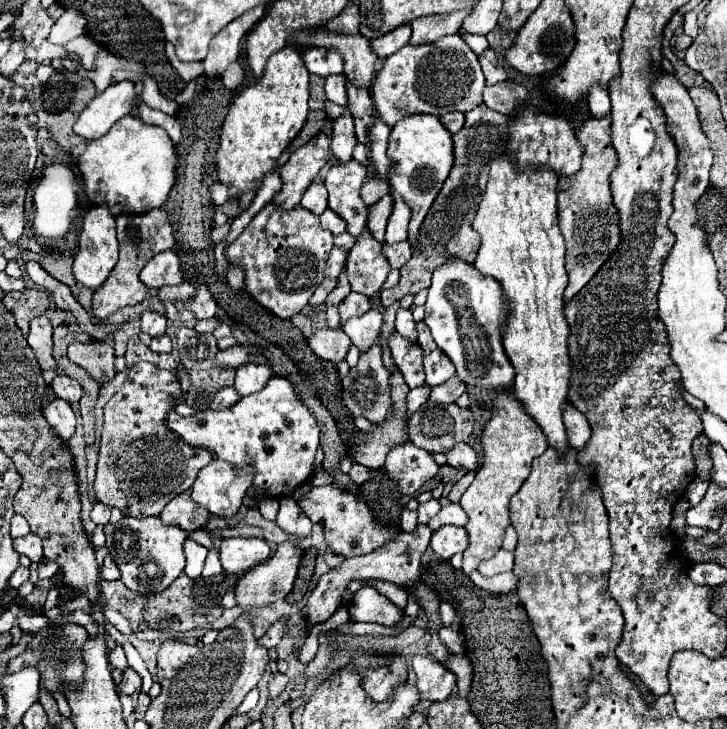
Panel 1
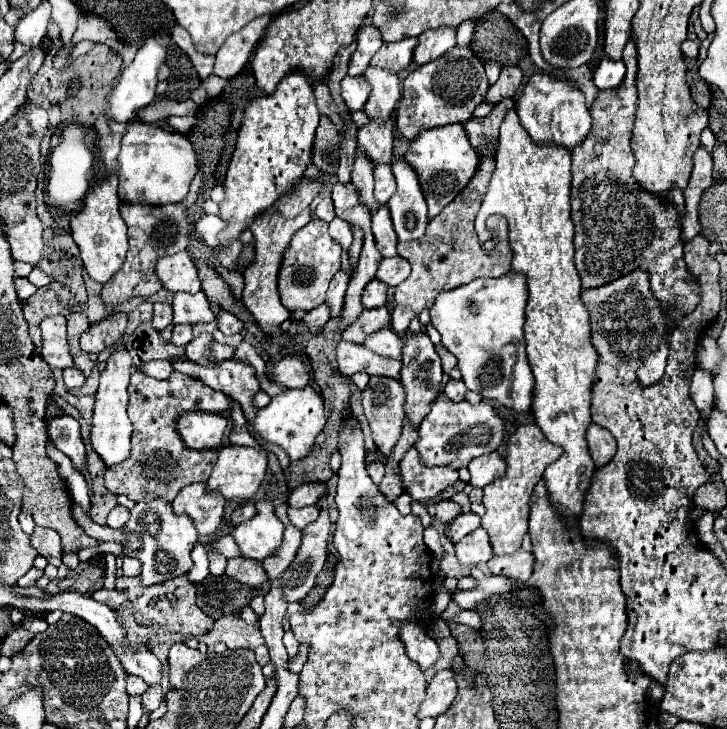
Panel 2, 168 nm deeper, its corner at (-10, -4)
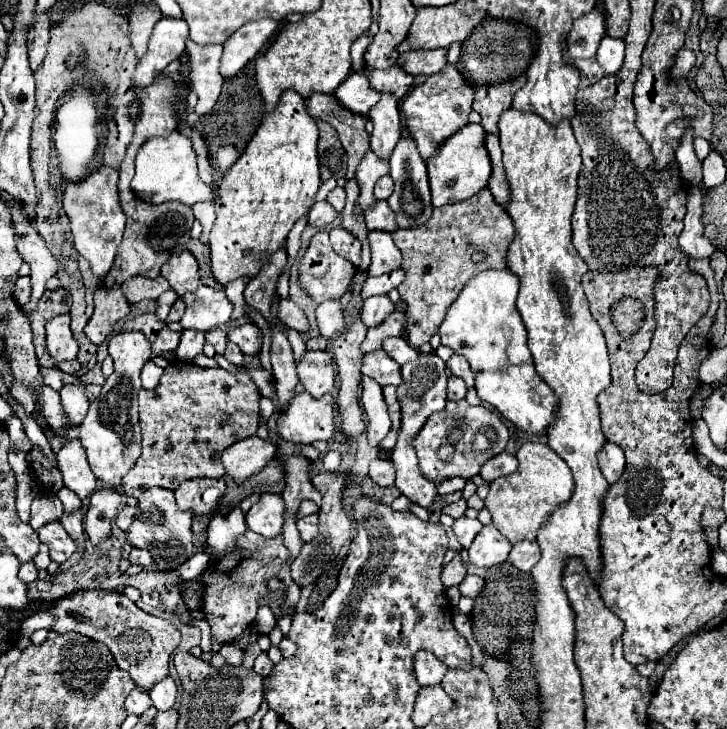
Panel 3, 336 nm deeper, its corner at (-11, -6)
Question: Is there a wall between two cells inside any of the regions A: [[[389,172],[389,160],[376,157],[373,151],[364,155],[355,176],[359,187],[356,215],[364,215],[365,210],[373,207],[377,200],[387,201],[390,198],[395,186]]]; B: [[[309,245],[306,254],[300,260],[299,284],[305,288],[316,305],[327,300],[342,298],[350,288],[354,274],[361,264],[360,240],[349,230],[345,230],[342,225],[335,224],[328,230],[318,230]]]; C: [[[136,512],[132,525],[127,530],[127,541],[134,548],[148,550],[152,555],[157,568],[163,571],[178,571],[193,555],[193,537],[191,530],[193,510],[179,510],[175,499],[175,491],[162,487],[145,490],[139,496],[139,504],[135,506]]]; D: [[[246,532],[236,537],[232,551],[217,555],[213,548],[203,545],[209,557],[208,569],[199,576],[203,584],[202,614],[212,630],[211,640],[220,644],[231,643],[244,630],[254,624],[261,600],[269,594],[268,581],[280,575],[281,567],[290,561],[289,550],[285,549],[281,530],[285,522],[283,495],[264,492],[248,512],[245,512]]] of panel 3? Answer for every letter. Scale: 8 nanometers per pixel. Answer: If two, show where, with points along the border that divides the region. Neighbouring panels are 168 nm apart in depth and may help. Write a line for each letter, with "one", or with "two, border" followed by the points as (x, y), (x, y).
A: two, border (388, 175), (384, 174), (374, 184), (373, 195), (377, 199)
B: two, border (328, 230), (328, 239), (332, 248), (356, 269)
C: one
D: two, border (247, 529), (268, 538), (274, 537), (277, 534), (280, 535)

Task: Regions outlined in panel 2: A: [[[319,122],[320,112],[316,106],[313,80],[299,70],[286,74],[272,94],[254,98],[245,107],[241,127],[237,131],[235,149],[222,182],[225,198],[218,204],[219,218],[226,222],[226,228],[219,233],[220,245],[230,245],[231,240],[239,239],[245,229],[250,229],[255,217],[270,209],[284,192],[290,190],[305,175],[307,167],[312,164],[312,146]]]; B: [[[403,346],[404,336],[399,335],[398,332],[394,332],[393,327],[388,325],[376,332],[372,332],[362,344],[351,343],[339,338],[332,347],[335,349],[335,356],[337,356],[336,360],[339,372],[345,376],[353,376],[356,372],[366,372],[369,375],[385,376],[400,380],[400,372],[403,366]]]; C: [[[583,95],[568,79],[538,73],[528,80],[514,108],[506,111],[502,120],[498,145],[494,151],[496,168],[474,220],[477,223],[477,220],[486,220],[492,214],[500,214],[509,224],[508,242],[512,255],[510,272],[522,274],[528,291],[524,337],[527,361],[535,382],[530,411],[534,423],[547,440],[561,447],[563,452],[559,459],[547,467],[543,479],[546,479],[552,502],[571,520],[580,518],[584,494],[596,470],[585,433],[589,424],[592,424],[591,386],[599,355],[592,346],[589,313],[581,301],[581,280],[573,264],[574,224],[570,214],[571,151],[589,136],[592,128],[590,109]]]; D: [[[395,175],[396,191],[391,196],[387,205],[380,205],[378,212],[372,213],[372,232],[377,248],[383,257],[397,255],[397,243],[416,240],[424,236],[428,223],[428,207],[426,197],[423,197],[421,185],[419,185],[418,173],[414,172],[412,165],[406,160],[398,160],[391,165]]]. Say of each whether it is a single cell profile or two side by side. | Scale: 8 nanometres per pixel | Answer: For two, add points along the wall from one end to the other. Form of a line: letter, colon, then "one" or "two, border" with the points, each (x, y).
A: one
B: two, border (361, 345), (382, 357), (401, 359)
C: two, border (514, 108), (518, 122), (537, 144), (554, 144), (570, 151)
D: two, border (386, 205), (392, 223), (398, 240)

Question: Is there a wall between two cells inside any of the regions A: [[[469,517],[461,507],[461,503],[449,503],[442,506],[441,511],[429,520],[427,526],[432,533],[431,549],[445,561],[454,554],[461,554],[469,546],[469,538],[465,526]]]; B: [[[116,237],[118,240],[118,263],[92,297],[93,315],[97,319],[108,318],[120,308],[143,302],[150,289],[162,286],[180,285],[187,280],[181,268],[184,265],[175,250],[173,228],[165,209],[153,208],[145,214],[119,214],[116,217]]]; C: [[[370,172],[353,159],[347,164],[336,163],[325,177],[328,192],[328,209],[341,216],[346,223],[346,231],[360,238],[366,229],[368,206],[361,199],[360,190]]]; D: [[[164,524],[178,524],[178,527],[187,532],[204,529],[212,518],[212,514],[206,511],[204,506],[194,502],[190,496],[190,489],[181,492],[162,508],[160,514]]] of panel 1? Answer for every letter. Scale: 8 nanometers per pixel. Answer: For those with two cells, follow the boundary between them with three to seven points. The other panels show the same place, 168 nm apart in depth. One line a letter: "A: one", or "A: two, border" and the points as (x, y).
A: two, border (464, 527), (446, 524), (432, 533)
B: two, border (174, 249), (166, 249), (155, 254), (140, 269), (139, 278), (150, 288)
C: one
D: one

